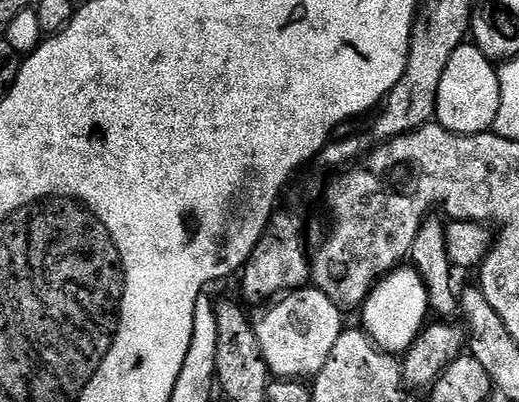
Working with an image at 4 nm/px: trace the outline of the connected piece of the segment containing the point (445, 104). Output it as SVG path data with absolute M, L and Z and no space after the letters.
M474 44L459 46L457 52L449 56L445 76L441 76L435 109L438 125L454 134L485 134L495 125L497 108L501 108L501 88L496 63Z

